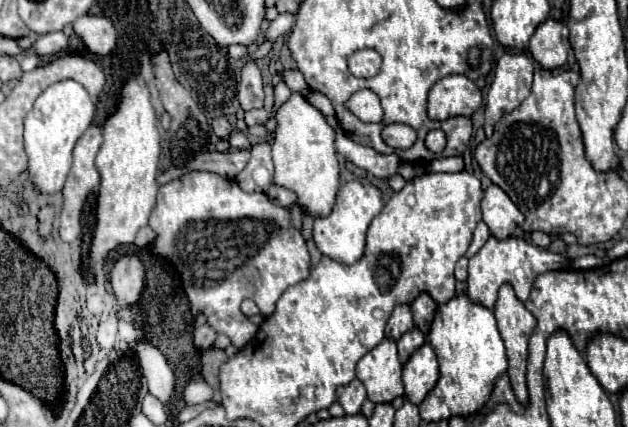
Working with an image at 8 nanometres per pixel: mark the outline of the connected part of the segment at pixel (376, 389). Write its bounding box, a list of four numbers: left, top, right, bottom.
[357,338,403,404]

